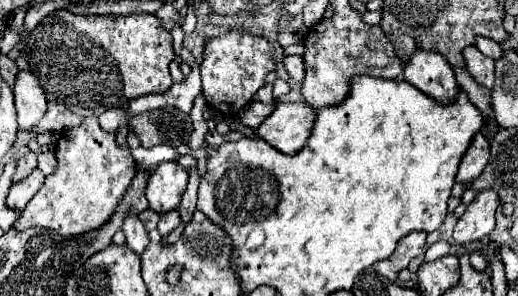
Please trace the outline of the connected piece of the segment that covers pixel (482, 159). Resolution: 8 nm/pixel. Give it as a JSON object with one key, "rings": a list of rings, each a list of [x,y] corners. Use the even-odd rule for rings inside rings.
{"rings":[[[479,133],[479,135],[475,135],[471,147],[467,149],[467,153],[461,159],[461,165],[457,171],[457,183],[475,181],[479,177],[479,173],[483,173],[487,161],[489,161],[489,141]]]}

